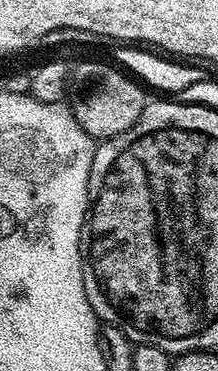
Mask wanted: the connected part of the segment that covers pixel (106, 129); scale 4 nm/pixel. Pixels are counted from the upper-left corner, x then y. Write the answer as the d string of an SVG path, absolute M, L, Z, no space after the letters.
M84 62L74 70L75 81L77 78L80 82L100 82L89 94L82 95L70 106L72 115L92 140L107 140L126 132L140 119L146 105L145 87L123 69L109 65L103 66L100 62Z

